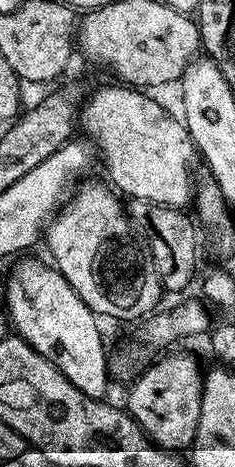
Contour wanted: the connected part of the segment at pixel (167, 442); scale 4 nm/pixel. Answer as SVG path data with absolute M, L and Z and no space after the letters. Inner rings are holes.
M174 352L160 355L156 364L148 363L141 374L135 376L125 408L154 444L172 450L187 450L194 445L201 418L205 372L204 369L199 369L199 364L193 357L186 356L183 352Z

